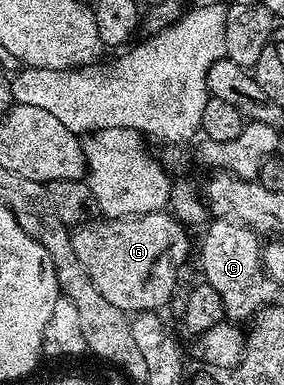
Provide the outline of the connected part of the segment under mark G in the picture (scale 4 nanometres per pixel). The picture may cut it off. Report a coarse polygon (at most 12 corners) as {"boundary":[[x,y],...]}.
{"boundary":[[157,211],[83,223],[70,240],[105,300],[158,311],[190,255]]}

